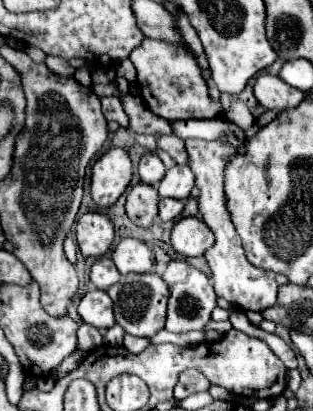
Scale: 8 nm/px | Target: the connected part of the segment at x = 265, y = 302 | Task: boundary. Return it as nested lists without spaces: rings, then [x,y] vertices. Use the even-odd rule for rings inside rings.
[[[186,139],[186,151],[188,151],[188,167],[192,169],[196,177],[196,187],[200,189],[198,197],[198,209],[202,213],[202,219],[206,225],[214,231],[216,243],[206,251],[206,261],[214,275],[214,289],[218,297],[224,297],[228,303],[250,309],[250,311],[262,311],[276,303],[278,283],[274,279],[272,271],[256,269],[244,255],[242,241],[234,229],[234,223],[228,215],[228,209],[224,207],[224,167],[228,159],[236,153],[234,147],[230,147],[224,141],[202,141],[202,139]]]

